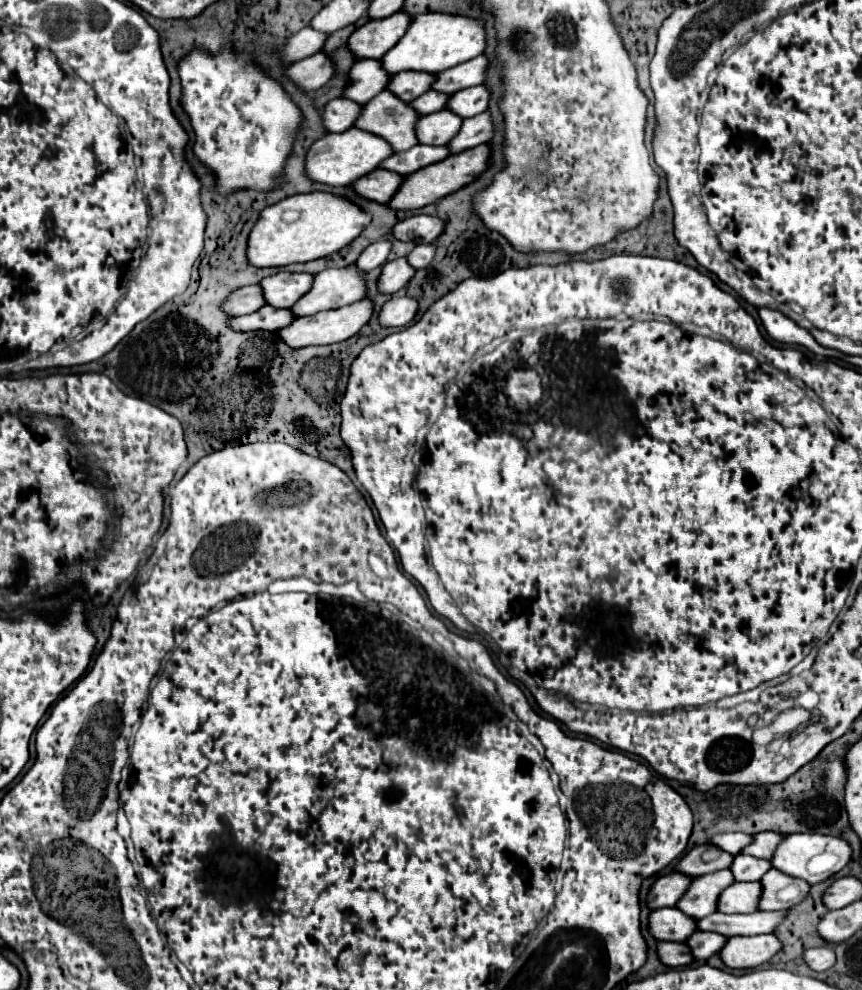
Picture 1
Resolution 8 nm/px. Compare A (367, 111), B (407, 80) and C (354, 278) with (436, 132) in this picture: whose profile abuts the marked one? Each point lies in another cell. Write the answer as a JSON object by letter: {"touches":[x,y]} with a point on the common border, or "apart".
{"A":{"touches":[415,131]},"B":"apart","C":"apart"}

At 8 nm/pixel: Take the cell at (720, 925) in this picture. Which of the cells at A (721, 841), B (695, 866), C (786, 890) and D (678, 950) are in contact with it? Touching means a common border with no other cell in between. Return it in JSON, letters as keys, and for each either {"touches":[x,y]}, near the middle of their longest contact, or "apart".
{"A":"apart","B":"apart","C":{"touches":[771,910]},"D":"apart"}

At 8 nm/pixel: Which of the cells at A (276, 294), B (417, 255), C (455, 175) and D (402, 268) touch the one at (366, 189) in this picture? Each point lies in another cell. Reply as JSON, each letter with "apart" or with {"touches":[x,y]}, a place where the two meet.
{"A":"apart","B":"apart","C":{"touches":[395,190]},"D":"apart"}

